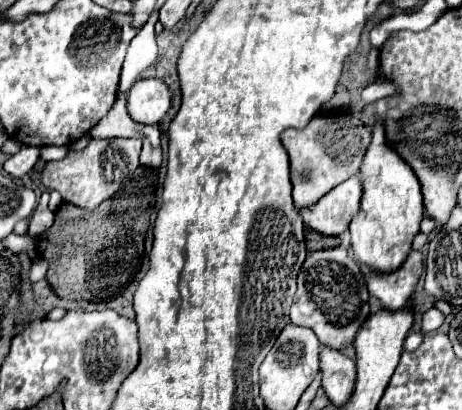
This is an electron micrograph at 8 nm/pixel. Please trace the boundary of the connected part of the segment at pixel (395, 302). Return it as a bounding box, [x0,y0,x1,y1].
[367,251,423,311]

